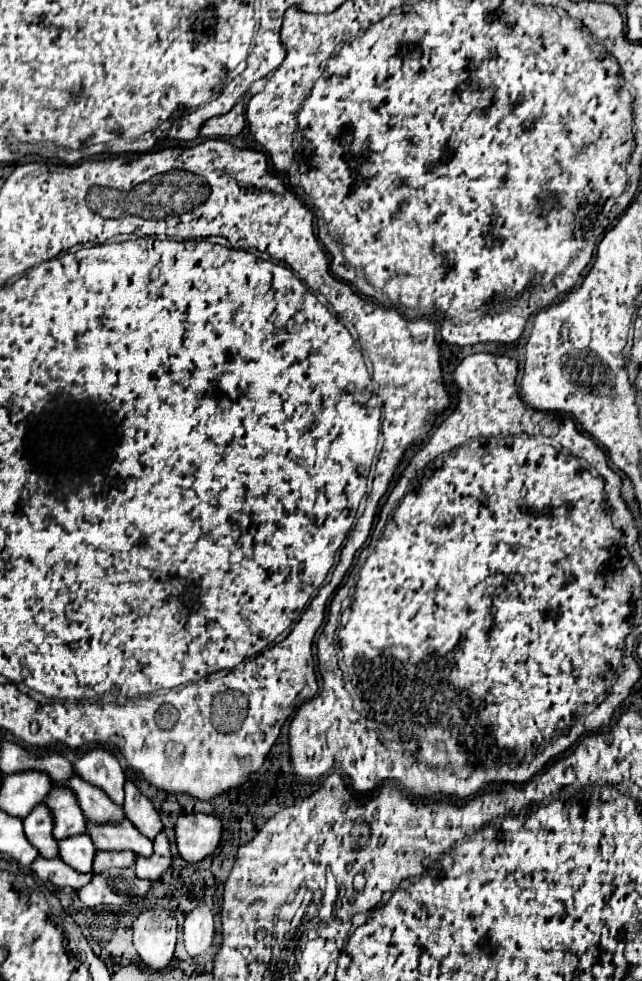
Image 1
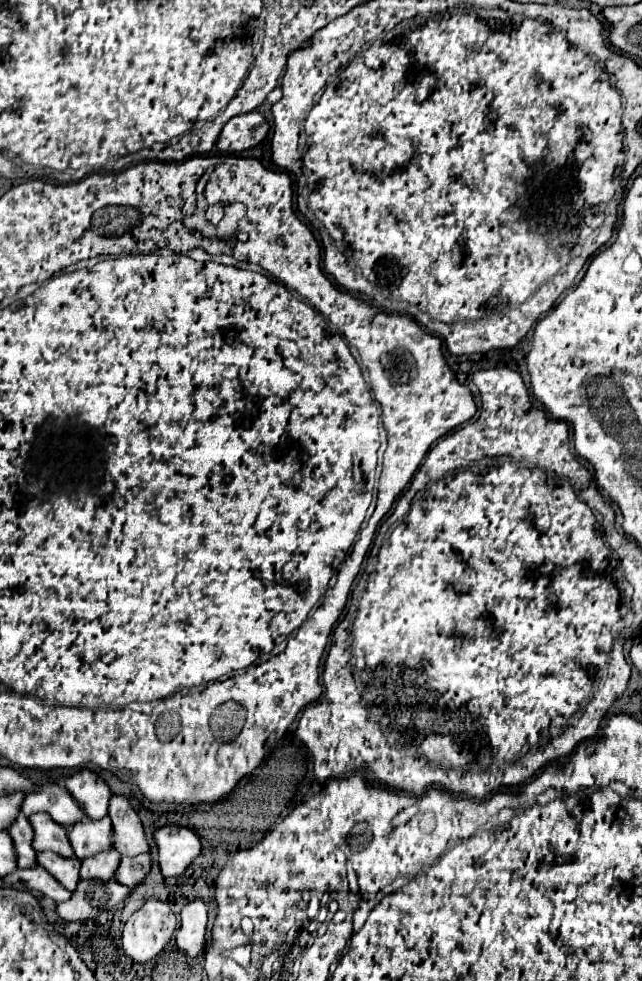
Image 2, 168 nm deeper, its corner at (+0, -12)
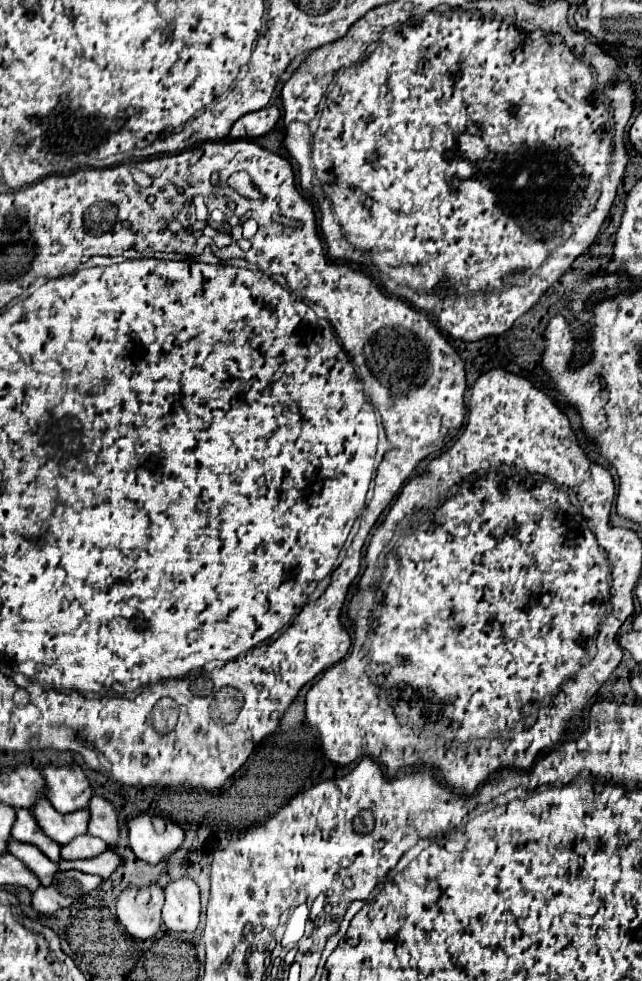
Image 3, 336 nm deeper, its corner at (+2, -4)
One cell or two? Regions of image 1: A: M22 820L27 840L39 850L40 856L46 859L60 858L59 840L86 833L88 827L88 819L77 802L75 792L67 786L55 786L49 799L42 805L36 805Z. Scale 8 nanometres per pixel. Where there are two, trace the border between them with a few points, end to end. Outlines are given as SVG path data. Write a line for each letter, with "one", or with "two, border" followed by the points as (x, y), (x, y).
A: two, border (44, 803), (52, 812), (55, 821), (52, 834), (58, 840)

